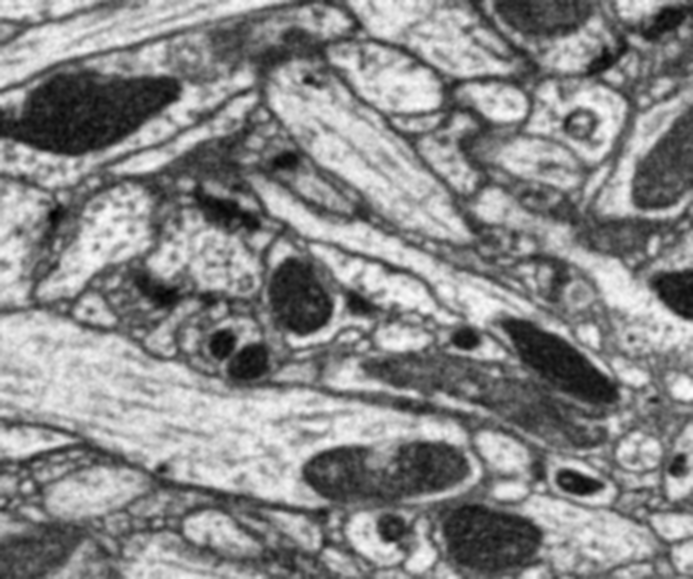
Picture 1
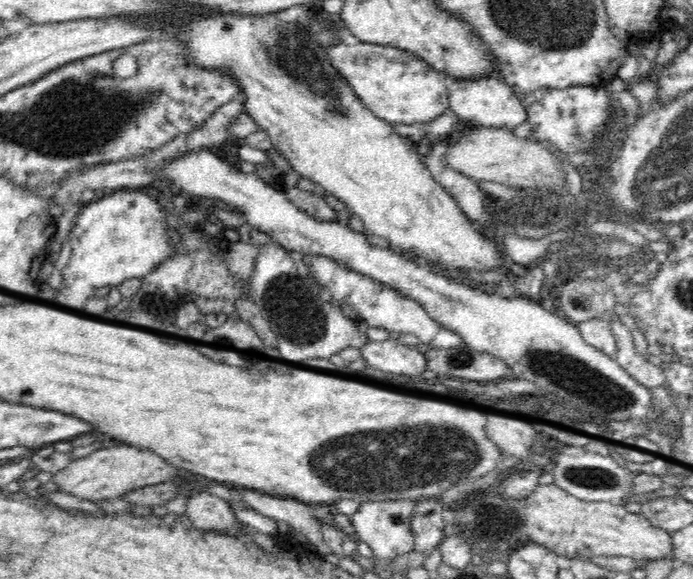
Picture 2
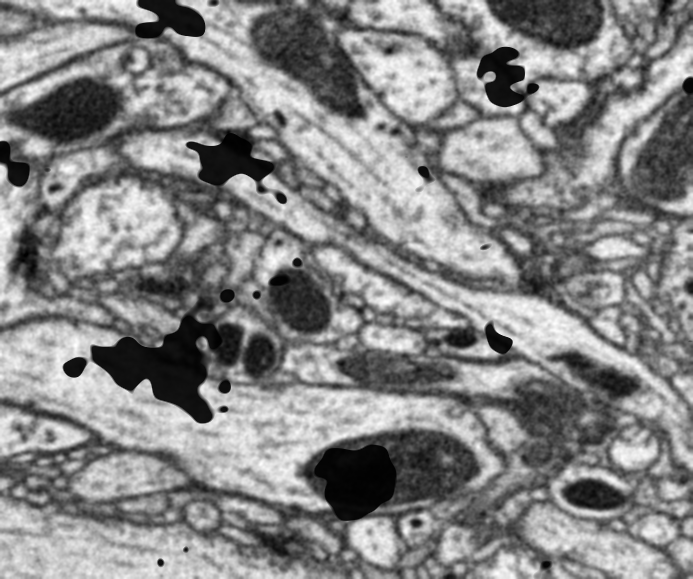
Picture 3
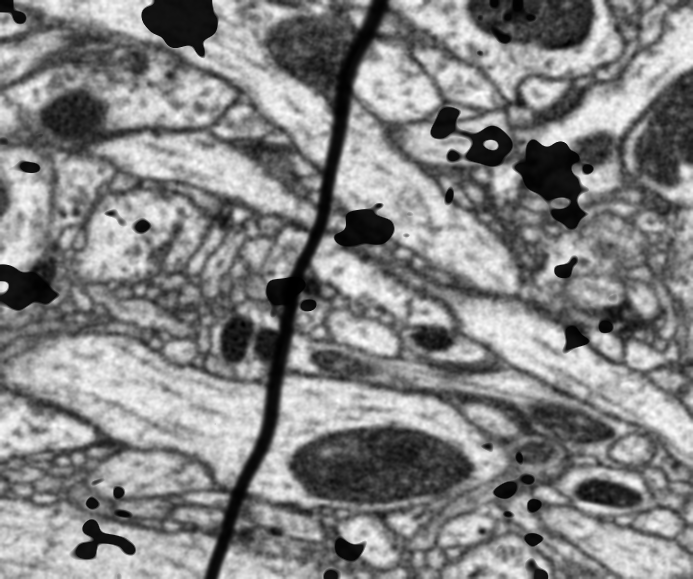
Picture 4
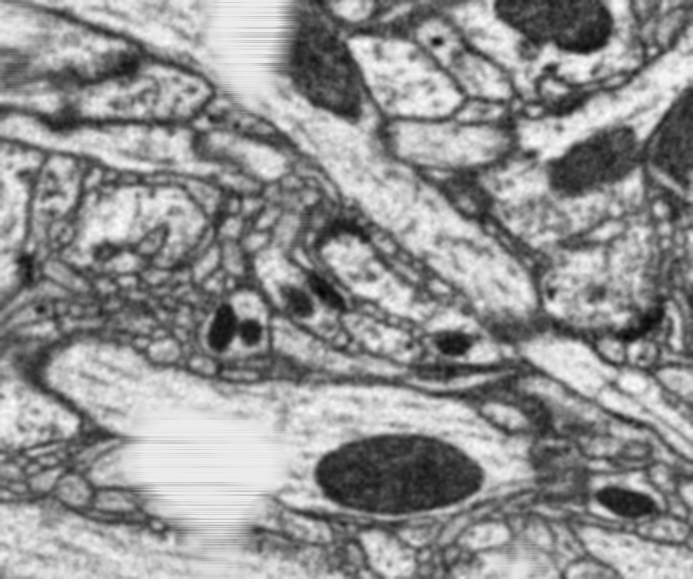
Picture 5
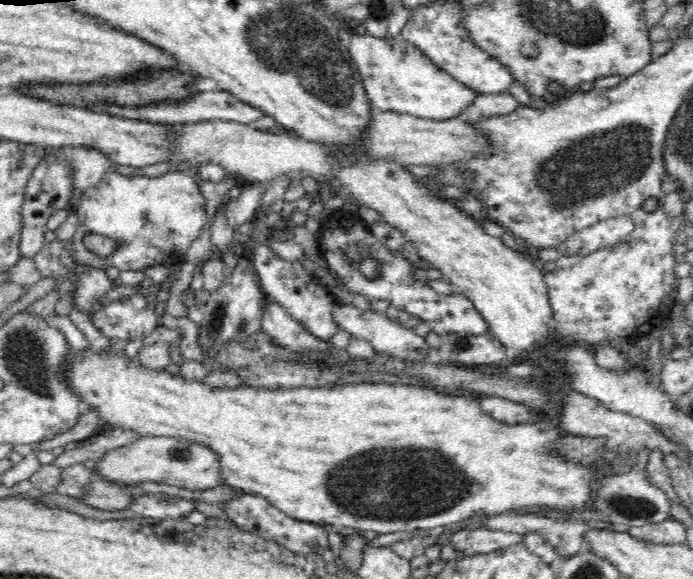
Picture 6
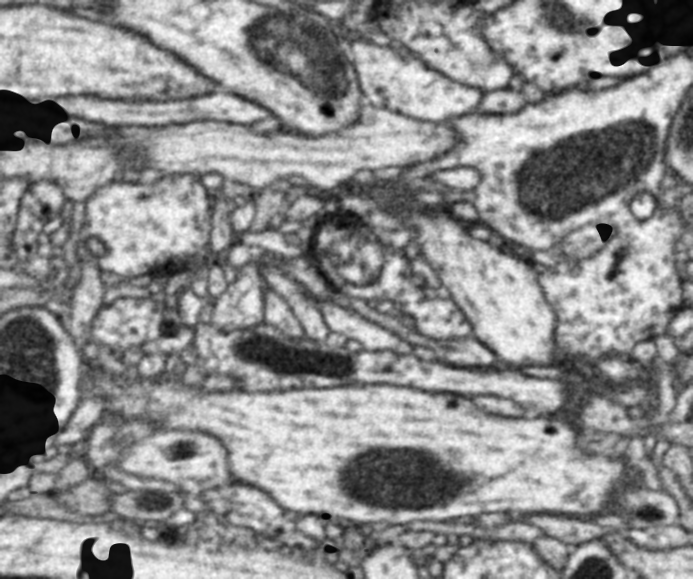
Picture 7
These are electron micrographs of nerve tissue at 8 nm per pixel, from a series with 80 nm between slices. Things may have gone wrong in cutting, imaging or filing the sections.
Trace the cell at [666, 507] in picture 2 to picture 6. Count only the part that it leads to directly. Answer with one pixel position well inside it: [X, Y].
[671, 532]

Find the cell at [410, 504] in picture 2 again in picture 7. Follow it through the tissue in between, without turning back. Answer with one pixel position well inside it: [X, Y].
[390, 570]

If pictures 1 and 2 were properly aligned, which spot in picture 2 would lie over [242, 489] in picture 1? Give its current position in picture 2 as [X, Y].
[248, 478]

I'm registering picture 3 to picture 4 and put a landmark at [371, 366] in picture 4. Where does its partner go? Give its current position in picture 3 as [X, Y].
[396, 368]

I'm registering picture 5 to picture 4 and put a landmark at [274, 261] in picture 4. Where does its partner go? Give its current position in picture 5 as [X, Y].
[264, 256]

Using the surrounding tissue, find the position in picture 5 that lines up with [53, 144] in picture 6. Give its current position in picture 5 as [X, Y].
[55, 151]

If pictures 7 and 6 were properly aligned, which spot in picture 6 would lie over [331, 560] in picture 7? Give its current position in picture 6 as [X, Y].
[330, 569]

